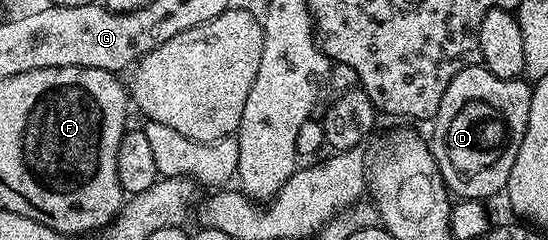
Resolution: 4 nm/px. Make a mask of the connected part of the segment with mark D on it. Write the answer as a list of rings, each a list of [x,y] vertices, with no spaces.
[[[482,65],[461,69],[461,73],[449,81],[449,89],[445,89],[445,97],[441,97],[441,105],[433,120],[435,128],[429,134],[429,146],[452,196],[487,201],[490,195],[498,191],[500,194],[506,188],[509,173],[513,170],[513,161],[517,161],[517,149],[521,149],[521,141],[529,125],[532,84],[523,82],[522,78],[497,77]]]

